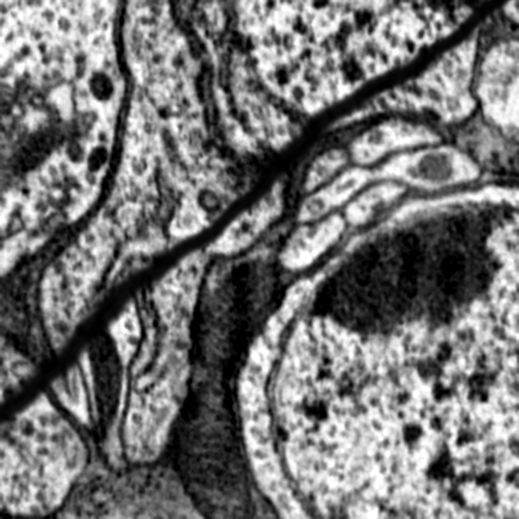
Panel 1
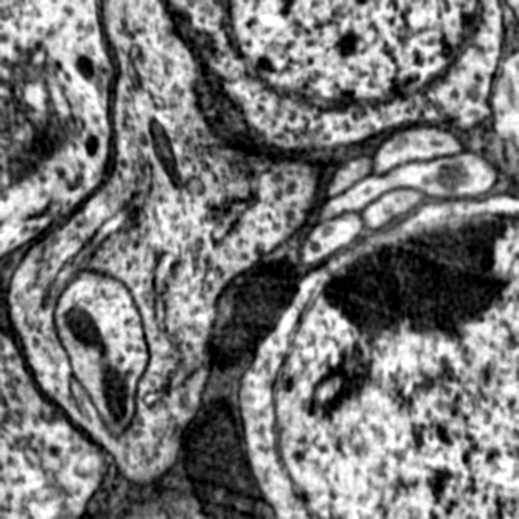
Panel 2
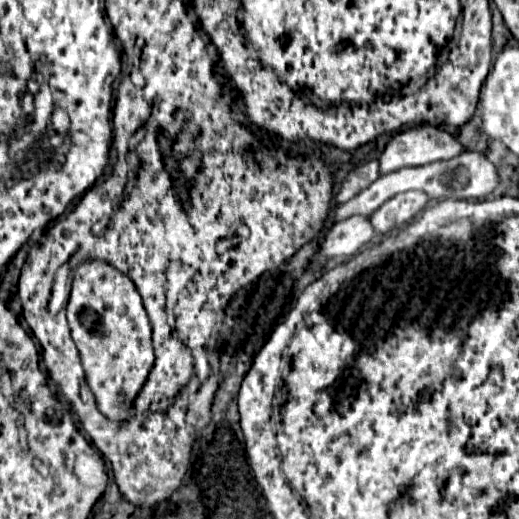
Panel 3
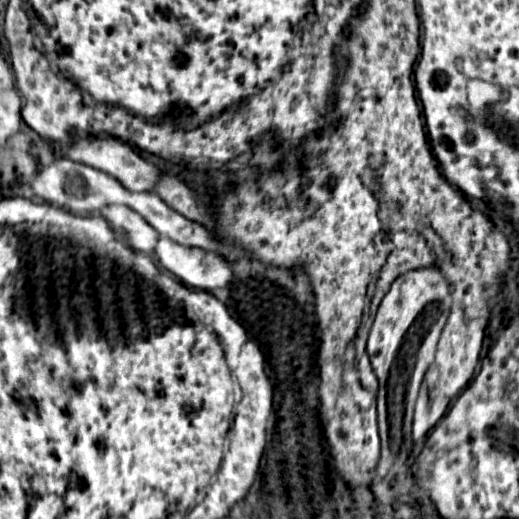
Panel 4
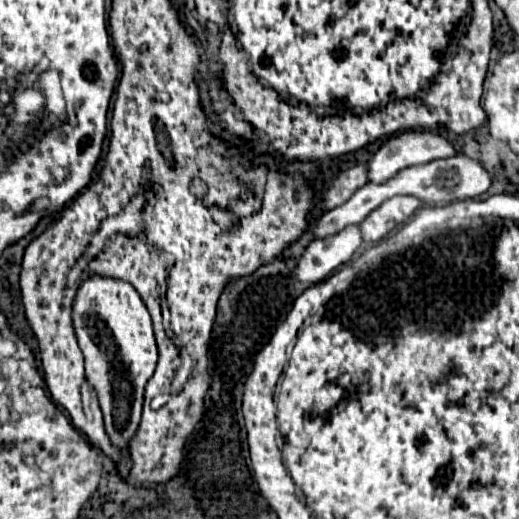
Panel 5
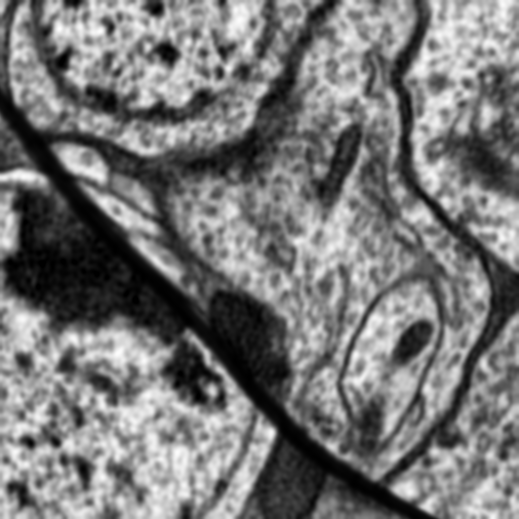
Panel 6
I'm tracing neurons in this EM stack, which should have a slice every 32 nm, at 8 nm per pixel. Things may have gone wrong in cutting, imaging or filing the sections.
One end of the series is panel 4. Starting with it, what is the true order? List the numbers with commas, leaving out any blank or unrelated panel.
4, 1, 5, 2, 6, 3

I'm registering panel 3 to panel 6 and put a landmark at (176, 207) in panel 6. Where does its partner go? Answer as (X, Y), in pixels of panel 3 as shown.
(317, 196)

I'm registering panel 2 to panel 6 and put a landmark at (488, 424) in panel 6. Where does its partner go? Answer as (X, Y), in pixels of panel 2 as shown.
(10, 403)

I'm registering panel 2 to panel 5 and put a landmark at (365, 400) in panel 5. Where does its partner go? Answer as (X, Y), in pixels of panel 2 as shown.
(364, 393)

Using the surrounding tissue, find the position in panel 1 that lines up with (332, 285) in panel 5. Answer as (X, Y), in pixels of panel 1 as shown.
(322, 272)

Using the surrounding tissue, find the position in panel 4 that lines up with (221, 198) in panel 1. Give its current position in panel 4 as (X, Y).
(318, 180)

